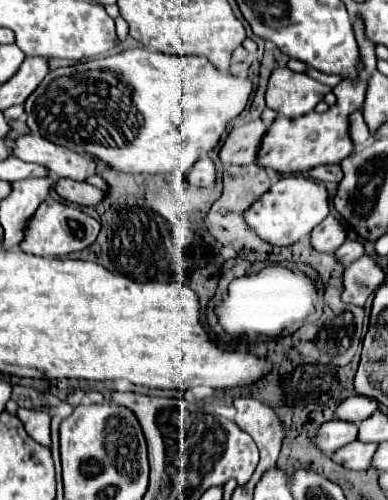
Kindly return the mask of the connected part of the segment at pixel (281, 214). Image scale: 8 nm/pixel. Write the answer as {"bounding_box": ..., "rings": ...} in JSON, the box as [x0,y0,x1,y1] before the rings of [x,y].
{"bounding_box":[243,177,329,247],"rings":[[[281,177],[263,193],[249,209],[243,211],[243,221],[247,227],[257,233],[259,239],[273,247],[289,247],[297,241],[307,241],[309,233],[329,215],[327,189],[323,183],[317,183],[307,177]]]}

